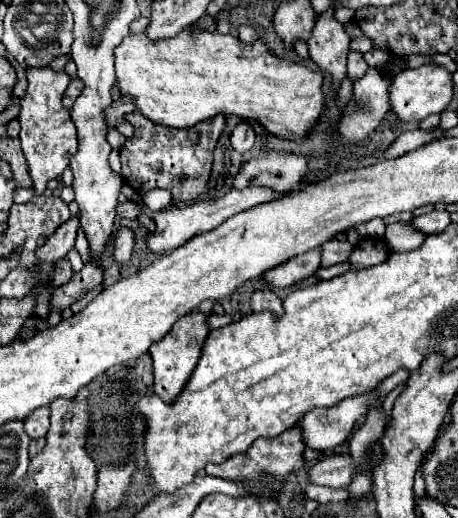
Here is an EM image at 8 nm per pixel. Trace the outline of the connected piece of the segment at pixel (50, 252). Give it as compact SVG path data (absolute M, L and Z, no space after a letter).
M70 217L68 221L64 221L64 225L60 225L60 229L56 229L56 233L52 233L52 237L48 237L48 241L40 249L36 249L36 257L40 257L40 261L50 263L64 259L66 253L74 247L78 227L78 217Z

